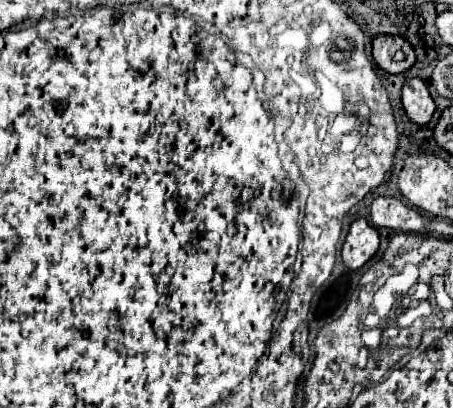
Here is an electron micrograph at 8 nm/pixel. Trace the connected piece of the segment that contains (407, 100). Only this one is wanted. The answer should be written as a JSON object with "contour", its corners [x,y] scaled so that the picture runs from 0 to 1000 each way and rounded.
{"contour":[[[901,194],[887,213],[887,252],[896,282],[918,306],[940,306],[958,277],[958,248],[945,228],[945,213],[932,194]]]}

